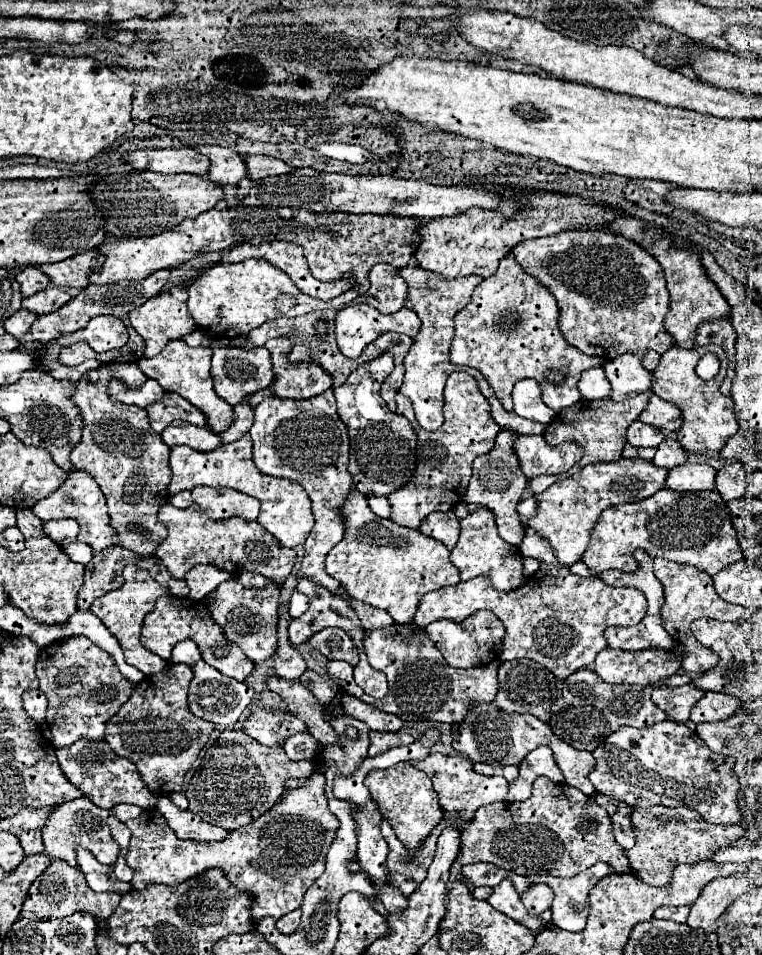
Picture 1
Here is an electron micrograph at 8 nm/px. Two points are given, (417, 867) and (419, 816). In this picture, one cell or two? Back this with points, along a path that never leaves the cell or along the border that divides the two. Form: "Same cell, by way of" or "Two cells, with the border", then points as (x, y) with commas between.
Two cells, with the border (382, 817), (387, 817), (397, 839), (407, 849), (418, 850), (421, 849), (427, 837), (431, 836), (431, 833), (446, 816)

